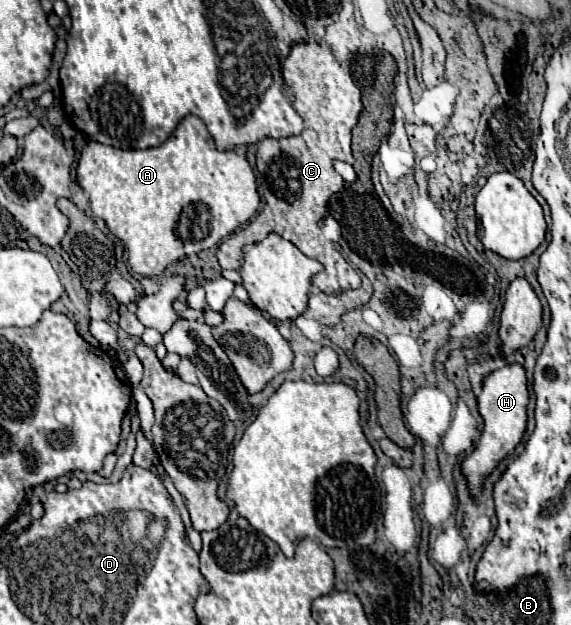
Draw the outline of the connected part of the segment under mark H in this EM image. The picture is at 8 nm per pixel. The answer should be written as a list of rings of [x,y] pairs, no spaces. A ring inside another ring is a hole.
[[[515,362],[515,364],[505,364],[503,368],[491,372],[483,382],[483,390],[477,396],[477,400],[479,400],[479,412],[485,420],[485,428],[481,432],[481,438],[479,438],[475,450],[463,462],[463,474],[467,476],[469,492],[473,496],[479,494],[481,484],[487,478],[487,474],[491,474],[495,470],[495,466],[519,444],[519,440],[525,432],[527,404],[529,404],[525,368]]]

